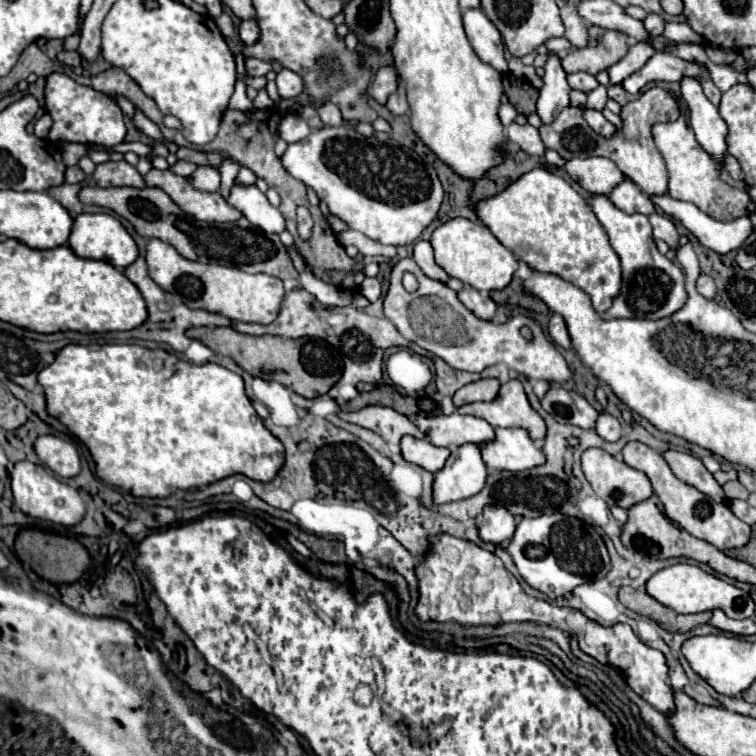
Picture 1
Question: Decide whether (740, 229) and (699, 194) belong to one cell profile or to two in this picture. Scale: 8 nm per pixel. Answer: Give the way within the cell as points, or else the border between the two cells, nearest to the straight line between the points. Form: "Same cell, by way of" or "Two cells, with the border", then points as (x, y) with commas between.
Two cells, with the border (668, 193), (676, 200), (694, 204), (694, 206), (697, 206), (708, 216), (722, 222), (749, 217)

